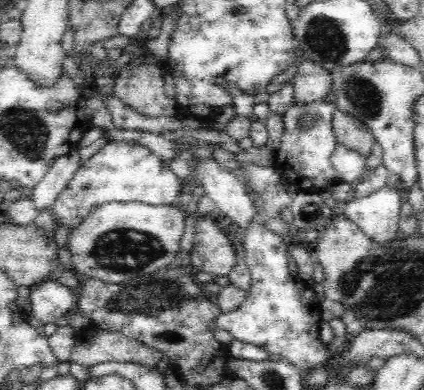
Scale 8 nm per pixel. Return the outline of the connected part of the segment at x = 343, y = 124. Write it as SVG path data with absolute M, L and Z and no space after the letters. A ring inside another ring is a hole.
M336 109L332 124L338 145L354 150L364 155L364 158L370 154L376 139L363 122L352 114Z

